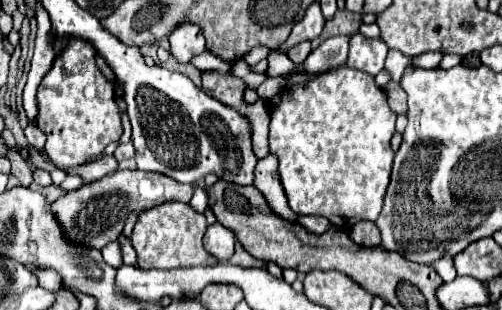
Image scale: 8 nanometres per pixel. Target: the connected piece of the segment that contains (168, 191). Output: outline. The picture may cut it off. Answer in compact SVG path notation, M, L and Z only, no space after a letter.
M126 169L126 171L116 171L108 177L102 177L100 181L86 183L76 191L68 191L66 195L58 197L52 203L52 211L62 223L68 239L102 249L106 243L118 239L118 235L124 229L124 221L128 219L130 213L140 215L142 211L168 201L188 203L192 197L192 191L194 191L192 185L180 185L178 181L172 181L170 177L164 177L162 173L144 173L140 169L134 169L134 171Z

